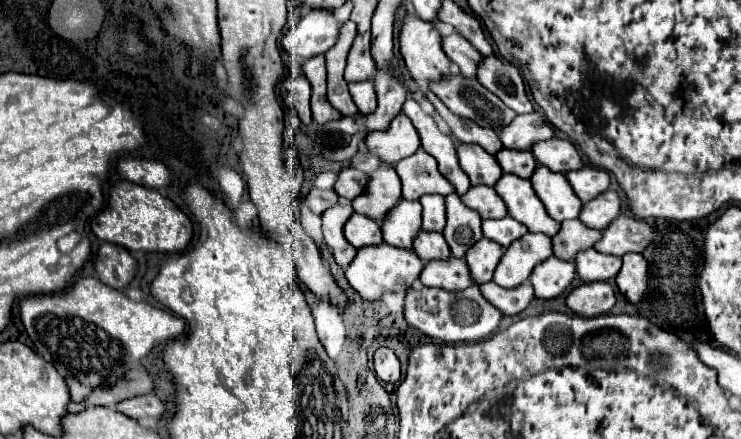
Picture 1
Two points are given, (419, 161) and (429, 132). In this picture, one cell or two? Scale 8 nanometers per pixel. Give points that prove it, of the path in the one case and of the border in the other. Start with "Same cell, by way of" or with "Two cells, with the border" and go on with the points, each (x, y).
Two cells, with the border (421, 147), (436, 159), (438, 170), (453, 184), (455, 193)

